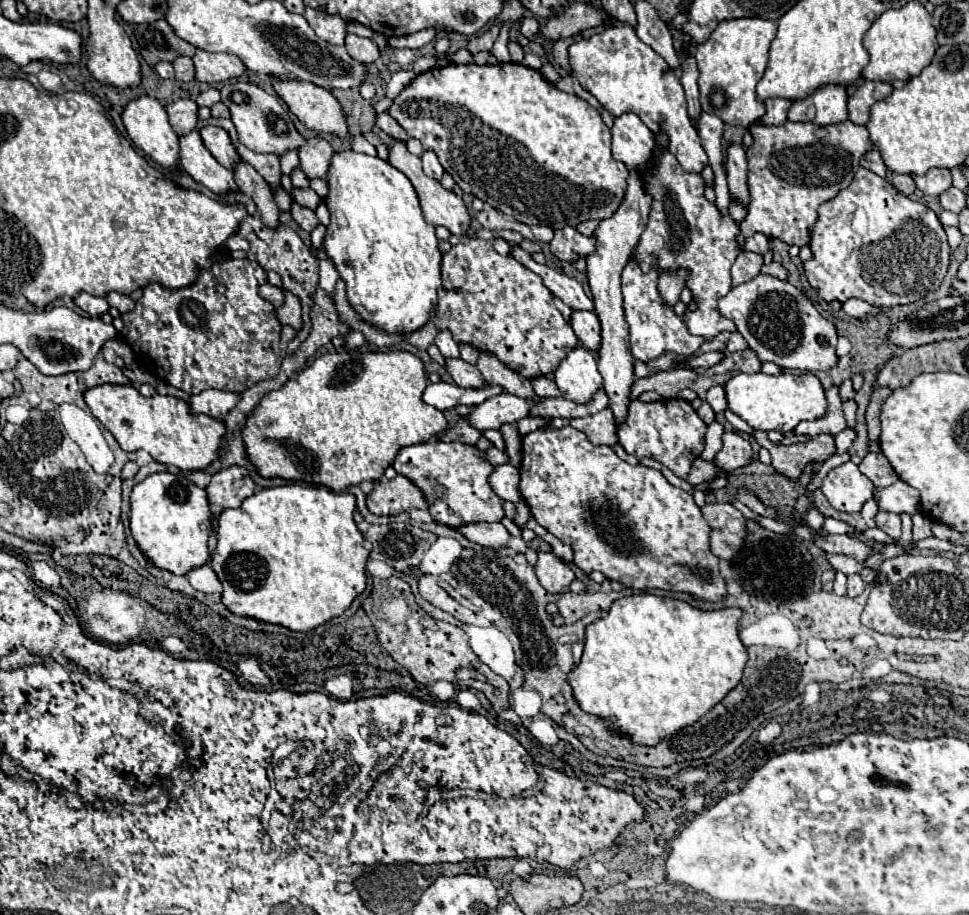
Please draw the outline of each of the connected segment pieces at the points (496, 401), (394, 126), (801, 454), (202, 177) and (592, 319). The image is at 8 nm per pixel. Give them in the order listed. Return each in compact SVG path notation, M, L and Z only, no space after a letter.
M508 392L498 394L496 398L488 398L488 402L482 402L480 406L474 406L470 414L462 416L472 428L476 430L490 430L500 428L502 424L514 424L516 420L522 420L528 416L532 402L516 398Z
M382 112L382 114L378 114L376 116L376 126L384 132L384 134L388 134L388 136L392 136L394 140L402 140L402 142L408 142L408 134L406 134L406 130L390 116L390 114L386 114L386 112Z
M754 432L756 442L772 454L772 466L776 472L796 480L808 462L824 462L836 452L834 438L826 434L818 434L808 442L796 442L790 446L772 444L766 432Z
M194 130L186 136L180 136L180 166L210 192L222 196L226 192L236 192L232 170L226 170L202 144L200 134Z
M572 312L570 326L578 340L584 344L584 348L596 352L600 348L602 336L600 336L600 322L594 312Z

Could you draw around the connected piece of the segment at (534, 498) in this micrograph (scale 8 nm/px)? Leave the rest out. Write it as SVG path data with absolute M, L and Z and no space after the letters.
M572 426L560 430L536 430L522 438L520 492L532 510L532 518L574 550L574 564L586 574L598 570L634 590L660 588L720 602L726 598L726 582L720 576L718 558L710 552L710 526L704 522L694 498L672 486L658 470L630 466L610 446L592 446Z

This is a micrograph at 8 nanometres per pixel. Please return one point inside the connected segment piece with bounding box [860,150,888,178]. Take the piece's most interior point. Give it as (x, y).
(871, 160)

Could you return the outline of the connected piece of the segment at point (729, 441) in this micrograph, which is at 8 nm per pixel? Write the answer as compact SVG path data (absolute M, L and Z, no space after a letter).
M724 432L722 434L722 450L716 454L714 462L726 472L746 466L752 460L750 442L744 440L738 432Z

